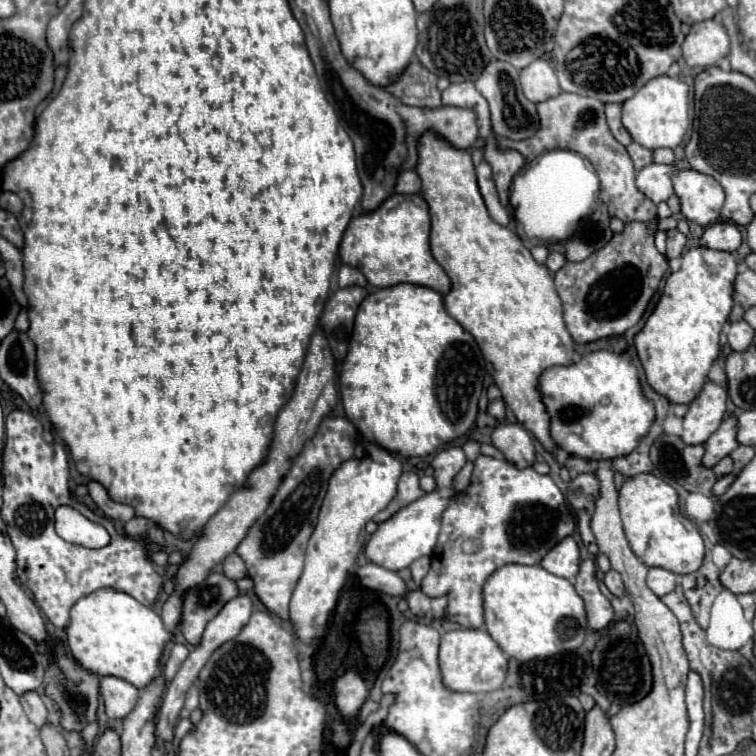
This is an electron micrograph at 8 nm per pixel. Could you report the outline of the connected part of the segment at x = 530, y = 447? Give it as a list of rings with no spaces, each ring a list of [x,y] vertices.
[[[502,423],[492,433],[492,445],[504,453],[504,457],[518,469],[532,467],[536,461],[536,449],[528,431],[518,423]]]

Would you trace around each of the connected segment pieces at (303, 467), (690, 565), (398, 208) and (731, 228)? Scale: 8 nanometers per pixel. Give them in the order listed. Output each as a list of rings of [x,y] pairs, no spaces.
[[[344,417],[324,419],[316,435],[306,443],[304,451],[294,461],[290,473],[280,483],[272,503],[264,515],[250,527],[236,553],[246,565],[246,575],[254,581],[254,593],[266,605],[266,609],[288,621],[288,603],[294,587],[302,575],[306,543],[316,527],[316,517],[326,493],[326,485],[334,469],[354,455],[358,441],[358,429]]]
[[[650,473],[630,477],[618,489],[618,505],[626,539],[644,565],[662,567],[676,575],[694,573],[702,565],[704,543],[698,527],[680,513],[678,493],[666,481]]]
[[[392,193],[378,209],[362,213],[352,219],[350,227],[342,237],[338,255],[342,263],[360,269],[372,287],[414,283],[430,287],[444,295],[450,289],[450,279],[430,253],[428,233],[430,215],[426,201],[418,193],[414,195]]]
[[[714,223],[706,227],[702,235],[702,243],[706,247],[714,247],[716,251],[734,253],[742,243],[742,235],[734,223]]]

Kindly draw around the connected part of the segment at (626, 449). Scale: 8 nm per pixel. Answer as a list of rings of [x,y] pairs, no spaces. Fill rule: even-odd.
[[[594,351],[578,363],[548,367],[538,377],[538,391],[550,415],[550,437],[560,449],[582,459],[628,455],[654,421],[654,405],[642,395],[636,367],[612,351]]]

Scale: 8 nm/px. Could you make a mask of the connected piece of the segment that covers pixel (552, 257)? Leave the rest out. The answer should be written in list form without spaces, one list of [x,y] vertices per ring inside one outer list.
[[[552,251],[552,253],[548,255],[546,267],[548,267],[552,273],[556,273],[558,269],[562,269],[562,267],[564,267],[564,263],[566,263],[566,257],[564,257],[562,253],[558,253],[558,251]]]

